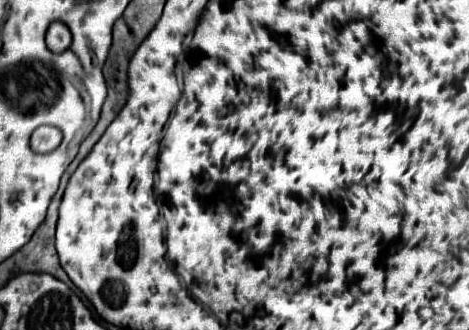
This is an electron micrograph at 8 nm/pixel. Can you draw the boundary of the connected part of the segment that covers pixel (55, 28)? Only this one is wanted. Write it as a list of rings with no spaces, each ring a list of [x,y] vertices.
[[[53,22],[47,30],[47,48],[55,54],[65,52],[71,46],[71,32],[63,22]]]

